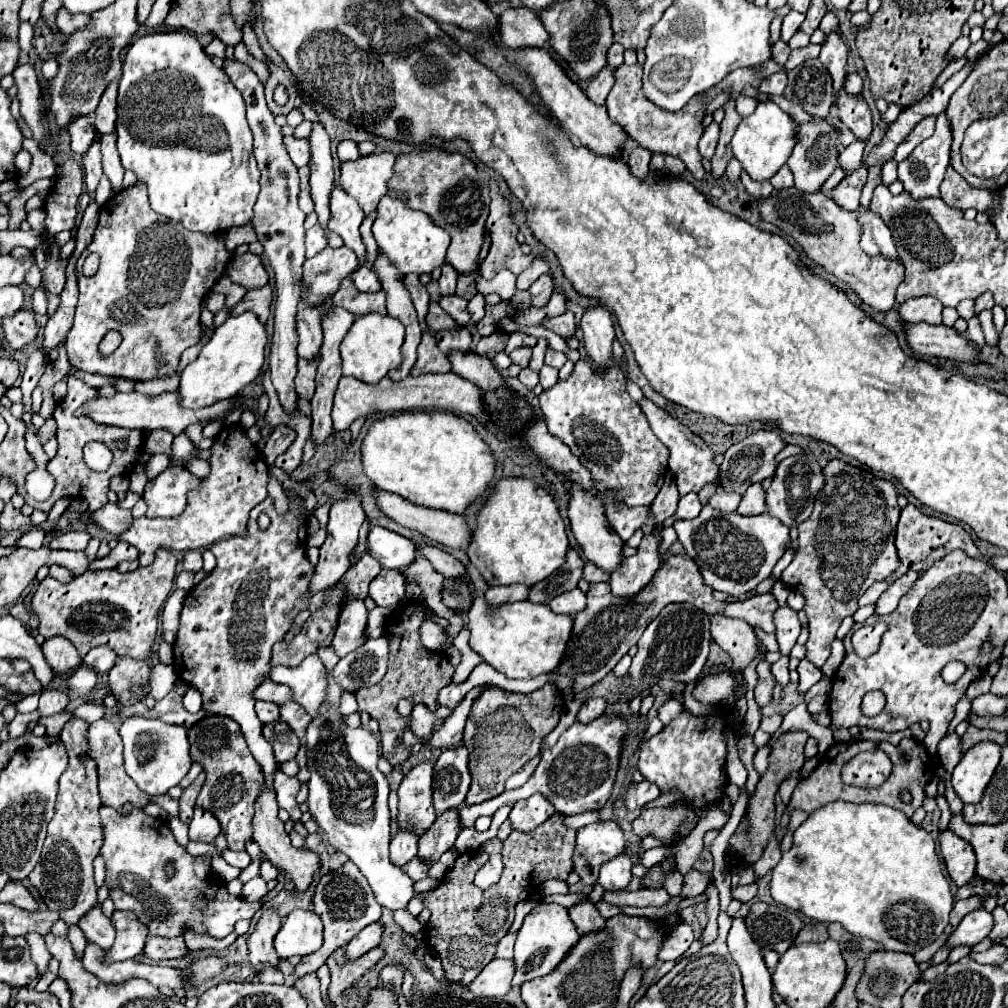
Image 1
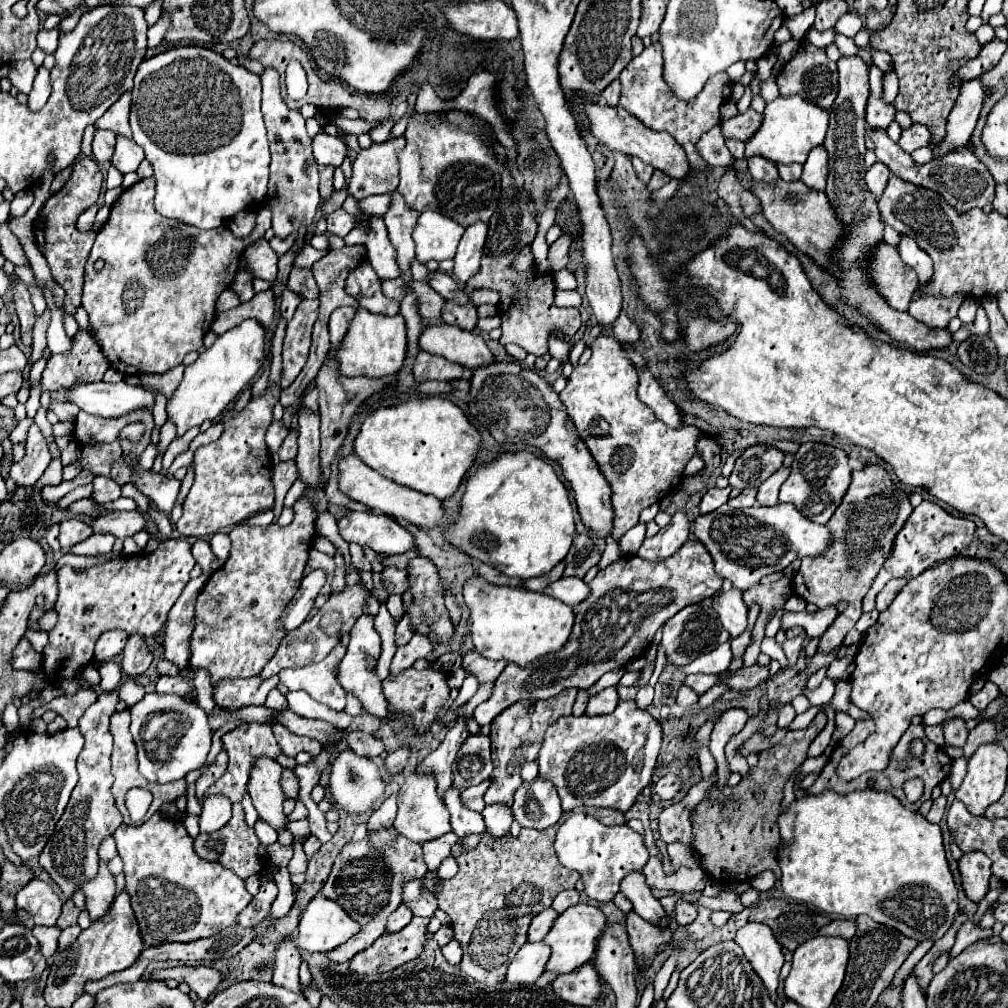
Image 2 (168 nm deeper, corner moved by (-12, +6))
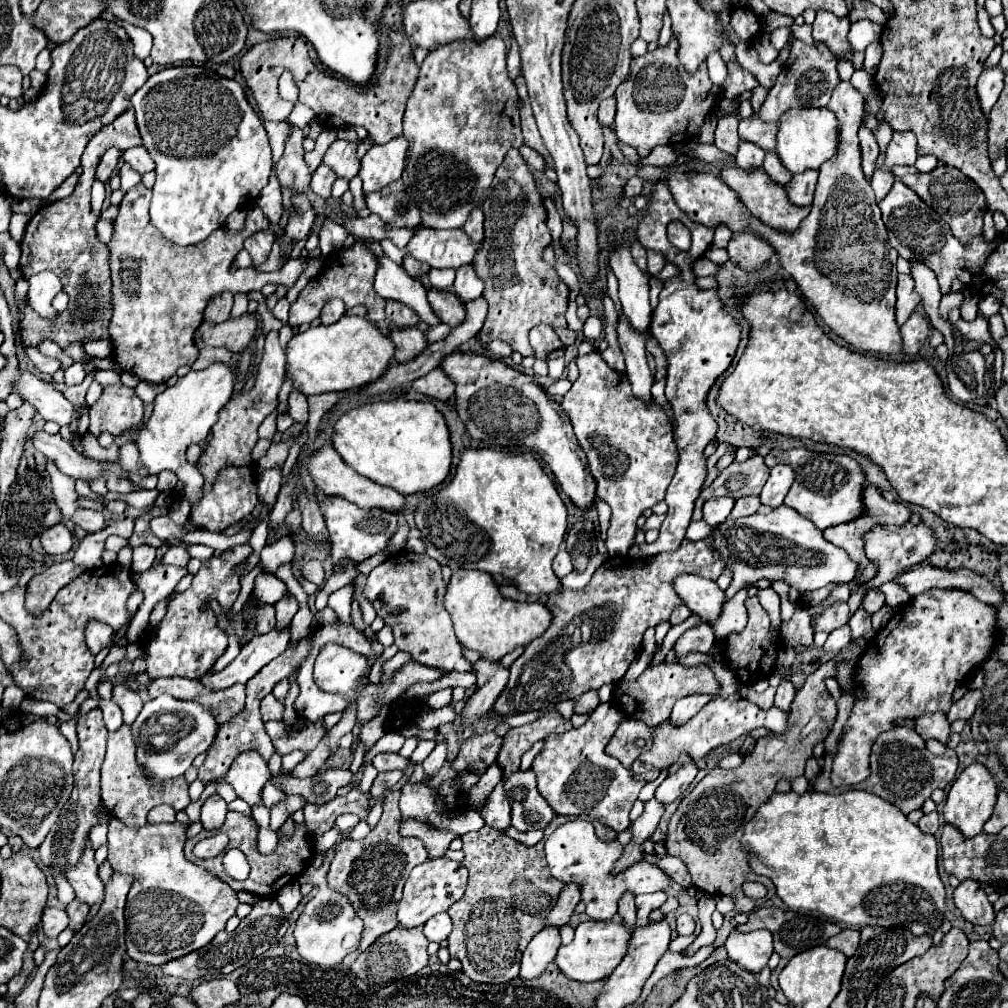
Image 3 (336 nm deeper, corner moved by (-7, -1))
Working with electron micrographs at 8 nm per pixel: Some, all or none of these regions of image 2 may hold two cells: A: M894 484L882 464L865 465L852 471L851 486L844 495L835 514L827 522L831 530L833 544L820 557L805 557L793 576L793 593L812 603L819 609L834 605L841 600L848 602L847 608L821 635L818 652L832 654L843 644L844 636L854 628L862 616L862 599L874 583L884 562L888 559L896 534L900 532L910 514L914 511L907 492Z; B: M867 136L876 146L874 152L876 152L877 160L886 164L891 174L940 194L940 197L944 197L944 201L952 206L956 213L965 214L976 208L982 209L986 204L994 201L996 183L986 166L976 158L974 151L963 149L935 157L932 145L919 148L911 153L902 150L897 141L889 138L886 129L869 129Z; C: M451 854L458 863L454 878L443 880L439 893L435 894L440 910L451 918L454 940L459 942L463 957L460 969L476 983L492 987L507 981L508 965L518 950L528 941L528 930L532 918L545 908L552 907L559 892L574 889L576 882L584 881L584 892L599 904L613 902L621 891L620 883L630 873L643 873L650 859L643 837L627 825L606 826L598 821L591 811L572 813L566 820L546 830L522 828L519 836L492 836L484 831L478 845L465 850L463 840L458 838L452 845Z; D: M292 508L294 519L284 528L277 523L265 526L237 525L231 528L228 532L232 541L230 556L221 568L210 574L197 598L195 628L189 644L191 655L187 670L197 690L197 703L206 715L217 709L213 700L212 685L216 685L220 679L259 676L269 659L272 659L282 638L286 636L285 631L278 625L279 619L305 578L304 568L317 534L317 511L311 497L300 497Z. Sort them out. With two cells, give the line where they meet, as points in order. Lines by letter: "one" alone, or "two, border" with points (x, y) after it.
A: one
B: two, border (911, 153), (910, 155), (920, 164), (934, 158)
C: two, border (558, 826), (552, 842), (555, 856), (562, 865), (574, 870), (581, 878)
D: two, border (189, 667), (206, 669), (213, 684)

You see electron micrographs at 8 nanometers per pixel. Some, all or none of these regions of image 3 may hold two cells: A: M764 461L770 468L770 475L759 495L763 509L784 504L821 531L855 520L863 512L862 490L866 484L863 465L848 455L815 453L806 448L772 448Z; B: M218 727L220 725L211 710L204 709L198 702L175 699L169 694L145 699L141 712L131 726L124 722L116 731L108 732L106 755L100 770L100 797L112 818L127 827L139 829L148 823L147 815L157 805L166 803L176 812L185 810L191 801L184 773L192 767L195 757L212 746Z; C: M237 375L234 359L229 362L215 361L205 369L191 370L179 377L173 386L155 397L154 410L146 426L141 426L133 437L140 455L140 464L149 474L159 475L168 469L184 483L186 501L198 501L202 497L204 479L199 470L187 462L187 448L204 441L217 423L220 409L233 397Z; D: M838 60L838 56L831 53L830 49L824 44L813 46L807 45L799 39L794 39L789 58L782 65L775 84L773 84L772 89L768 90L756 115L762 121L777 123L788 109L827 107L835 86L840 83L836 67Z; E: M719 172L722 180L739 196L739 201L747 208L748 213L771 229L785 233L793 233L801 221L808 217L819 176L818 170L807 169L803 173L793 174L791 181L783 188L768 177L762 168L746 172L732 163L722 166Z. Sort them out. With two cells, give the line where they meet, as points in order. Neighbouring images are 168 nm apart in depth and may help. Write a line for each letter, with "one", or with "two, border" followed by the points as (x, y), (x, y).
A: two, border (770, 468), (778, 462), (783, 462), (793, 471), (794, 477), (782, 500), (783, 503)
B: two, border (130, 726), (135, 745), (135, 759), (148, 781), (157, 783), (183, 776)
C: one
D: one
E: two, border (785, 188), (786, 195), (794, 204), (809, 206)

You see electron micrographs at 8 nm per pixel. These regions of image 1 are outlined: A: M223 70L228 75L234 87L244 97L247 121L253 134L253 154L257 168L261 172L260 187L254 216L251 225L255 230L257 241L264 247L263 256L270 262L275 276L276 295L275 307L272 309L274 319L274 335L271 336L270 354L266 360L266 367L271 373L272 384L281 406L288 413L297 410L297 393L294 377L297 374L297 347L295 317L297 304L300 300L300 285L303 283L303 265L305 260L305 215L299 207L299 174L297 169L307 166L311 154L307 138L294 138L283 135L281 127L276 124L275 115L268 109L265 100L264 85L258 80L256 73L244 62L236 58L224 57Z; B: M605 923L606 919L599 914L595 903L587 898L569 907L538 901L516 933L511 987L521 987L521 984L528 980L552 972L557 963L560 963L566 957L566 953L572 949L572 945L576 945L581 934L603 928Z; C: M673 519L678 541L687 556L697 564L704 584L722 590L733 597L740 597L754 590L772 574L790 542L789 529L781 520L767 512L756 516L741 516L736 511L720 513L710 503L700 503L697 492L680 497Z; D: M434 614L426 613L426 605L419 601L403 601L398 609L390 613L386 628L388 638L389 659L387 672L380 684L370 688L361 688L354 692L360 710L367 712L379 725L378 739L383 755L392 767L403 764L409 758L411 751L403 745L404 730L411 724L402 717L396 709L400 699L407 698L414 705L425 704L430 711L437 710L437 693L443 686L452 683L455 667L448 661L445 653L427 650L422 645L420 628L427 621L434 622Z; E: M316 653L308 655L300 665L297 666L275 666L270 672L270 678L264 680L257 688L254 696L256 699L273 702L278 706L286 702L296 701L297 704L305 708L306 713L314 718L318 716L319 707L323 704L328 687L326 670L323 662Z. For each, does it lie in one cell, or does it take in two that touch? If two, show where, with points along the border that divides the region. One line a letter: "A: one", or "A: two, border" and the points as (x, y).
A: two, border (283, 135), (283, 146), (296, 169)
B: two, border (567, 907), (569, 918), (580, 934)
C: two, border (703, 505), (694, 517), (676, 520)
D: one
E: two, border (270, 678), (275, 682), (285, 683), (291, 689), (293, 700)

